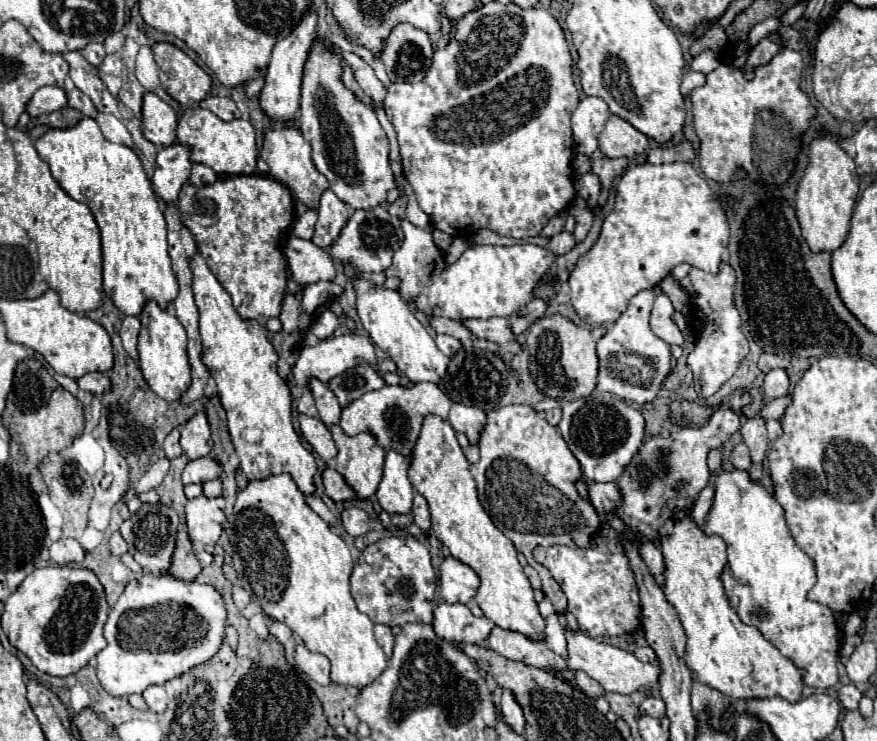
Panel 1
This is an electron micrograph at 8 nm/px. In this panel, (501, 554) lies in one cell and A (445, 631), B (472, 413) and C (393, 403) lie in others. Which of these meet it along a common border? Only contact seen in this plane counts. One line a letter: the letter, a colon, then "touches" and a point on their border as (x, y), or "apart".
A: touches (490, 620)
B: touches (451, 426)
C: touches (420, 429)

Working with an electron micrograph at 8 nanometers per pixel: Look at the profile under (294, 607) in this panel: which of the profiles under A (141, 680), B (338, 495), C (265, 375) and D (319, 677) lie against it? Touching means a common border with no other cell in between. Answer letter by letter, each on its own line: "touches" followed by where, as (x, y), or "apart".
A: apart
B: apart
C: touches (280, 474)
D: touches (320, 654)

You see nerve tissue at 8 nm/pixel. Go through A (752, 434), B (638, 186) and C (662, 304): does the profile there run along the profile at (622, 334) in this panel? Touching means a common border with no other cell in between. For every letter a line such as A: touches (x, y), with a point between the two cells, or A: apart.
A: apart
B: touches (628, 303)
C: touches (649, 325)

